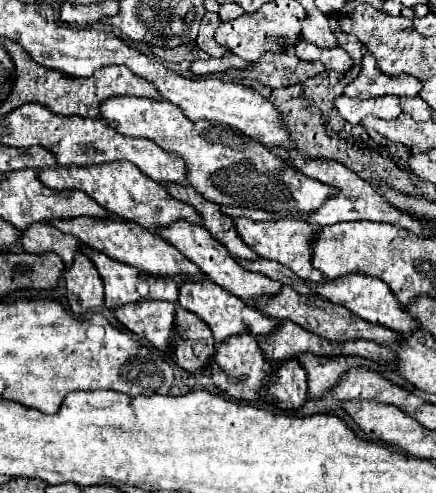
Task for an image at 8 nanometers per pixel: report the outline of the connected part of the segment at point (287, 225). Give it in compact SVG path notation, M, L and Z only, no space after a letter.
M238 217L234 221L236 221L236 229L238 229L238 235L242 237L242 241L252 251L256 251L260 257L286 265L288 269L292 269L304 281L310 281L310 283L316 283L316 285L322 285L326 281L322 271L312 267L312 243L314 243L314 235L316 235L316 227L312 223L306 223L304 219L252 221L252 219L246 219L246 217Z

